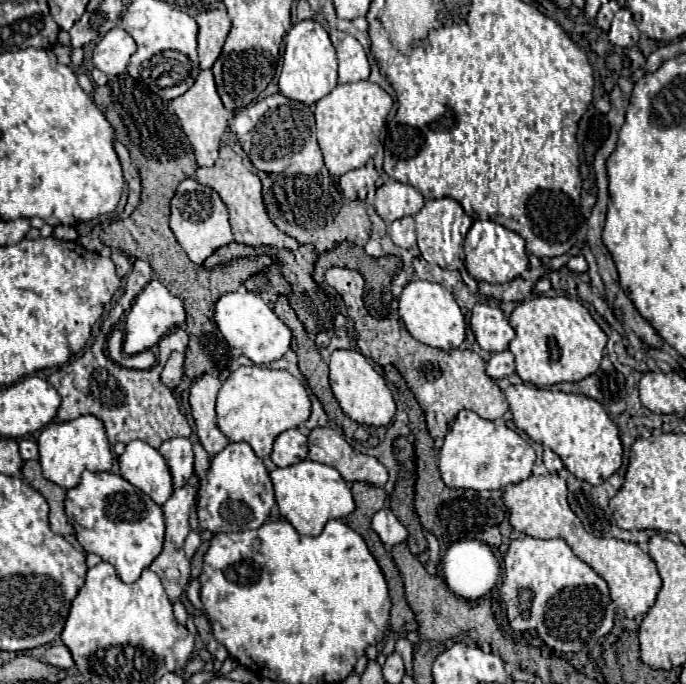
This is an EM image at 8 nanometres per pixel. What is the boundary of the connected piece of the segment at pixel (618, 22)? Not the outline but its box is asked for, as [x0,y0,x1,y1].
[608,8,638,48]

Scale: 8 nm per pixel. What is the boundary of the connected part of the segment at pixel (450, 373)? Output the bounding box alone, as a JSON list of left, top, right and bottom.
[326,268,508,448]

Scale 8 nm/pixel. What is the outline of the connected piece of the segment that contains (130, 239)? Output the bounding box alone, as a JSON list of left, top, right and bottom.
[92,74,272,380]

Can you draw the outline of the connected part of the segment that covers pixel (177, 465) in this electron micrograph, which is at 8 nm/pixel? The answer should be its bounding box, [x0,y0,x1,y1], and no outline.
[158,438,194,488]

